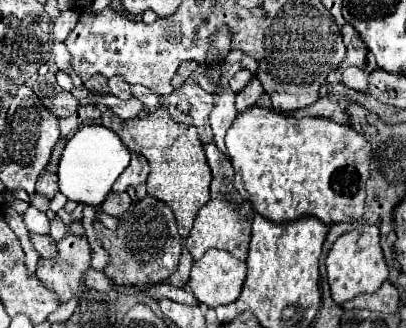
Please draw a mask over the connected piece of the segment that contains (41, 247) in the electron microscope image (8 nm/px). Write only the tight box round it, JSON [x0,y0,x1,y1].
[29,233,57,259]

